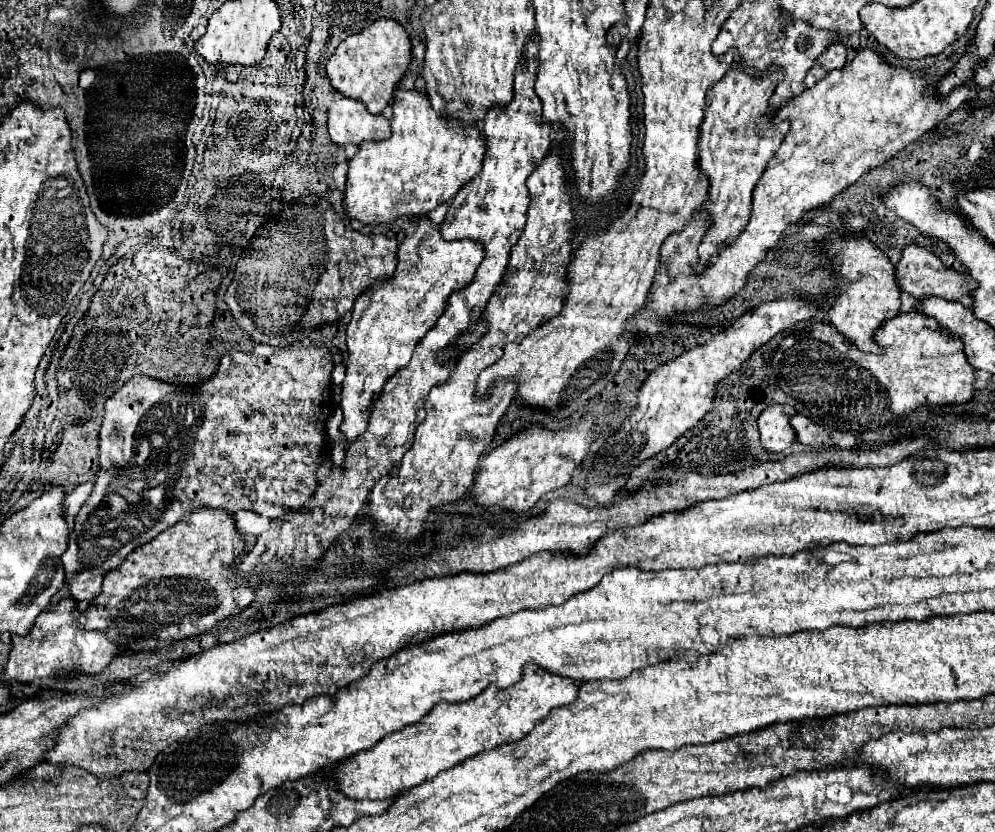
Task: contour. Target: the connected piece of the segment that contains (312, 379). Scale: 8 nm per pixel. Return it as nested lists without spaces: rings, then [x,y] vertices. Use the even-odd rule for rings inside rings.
[[[302,344],[302,352],[278,352],[278,356],[272,354],[272,360],[266,356],[256,356],[252,352],[238,352],[236,358],[234,356],[224,356],[220,360],[220,366],[216,370],[216,374],[198,386],[174,386],[174,384],[166,384],[162,380],[138,374],[134,376],[130,382],[126,382],[112,398],[106,400],[104,404],[104,420],[102,420],[102,428],[100,428],[100,470],[96,474],[96,484],[92,494],[88,496],[88,500],[82,504],[80,512],[76,514],[76,524],[74,530],[70,532],[70,540],[68,540],[68,550],[66,554],[62,554],[62,566],[66,572],[66,584],[70,590],[70,596],[76,602],[90,602],[92,598],[96,598],[100,594],[102,588],[102,574],[106,574],[112,568],[118,568],[122,564],[122,560],[136,550],[138,546],[150,542],[152,538],[156,538],[162,530],[170,528],[172,524],[180,522],[186,514],[194,512],[196,508],[208,506],[208,508],[222,508],[226,512],[238,512],[238,510],[252,510],[258,512],[262,516],[268,518],[278,518],[284,516],[286,512],[294,512],[298,508],[306,506],[306,500],[310,500],[310,496],[314,496],[314,488],[316,488],[316,470],[322,464],[322,460],[326,458],[324,454],[324,444],[326,444],[326,420],[330,416],[330,412],[318,412],[318,402],[322,402],[330,396],[332,392],[332,354],[330,350],[322,344],[318,348],[312,346],[304,346]],[[120,500],[128,502],[128,508],[120,508]]]

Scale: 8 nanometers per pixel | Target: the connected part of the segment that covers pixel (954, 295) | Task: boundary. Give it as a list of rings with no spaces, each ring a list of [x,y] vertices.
[[[910,244],[904,248],[902,258],[896,266],[896,278],[900,282],[900,288],[914,296],[914,298],[930,298],[930,296],[942,296],[944,300],[960,300],[962,296],[968,296],[974,292],[978,284],[970,280],[964,272],[956,272],[954,268],[946,268],[938,256],[928,252],[926,248],[920,248],[916,244]]]

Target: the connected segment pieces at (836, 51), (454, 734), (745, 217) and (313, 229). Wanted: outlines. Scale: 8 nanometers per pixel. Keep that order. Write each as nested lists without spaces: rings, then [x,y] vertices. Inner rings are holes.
[[[844,44],[828,46],[818,58],[816,64],[824,64],[826,68],[842,68],[846,64],[846,48]]]
[[[536,664],[524,668],[522,680],[506,690],[486,688],[482,696],[462,704],[436,704],[420,722],[392,732],[374,748],[358,752],[334,766],[334,780],[338,790],[350,798],[386,800],[404,794],[426,778],[456,766],[484,750],[510,744],[530,734],[532,728],[550,714],[556,706],[568,706],[576,700],[578,686],[574,680],[554,676]]]
[[[732,64],[726,76],[710,88],[708,94],[708,108],[704,116],[704,124],[700,130],[700,168],[710,180],[710,196],[708,196],[708,210],[712,216],[712,226],[708,228],[698,252],[700,262],[696,266],[698,272],[706,268],[706,260],[716,254],[720,248],[732,244],[740,232],[744,230],[746,222],[750,220],[752,210],[752,190],[762,176],[768,160],[776,154],[778,146],[782,144],[788,122],[774,124],[772,116],[768,114],[768,98],[776,88],[776,80],[782,78],[778,72],[776,76],[756,80]]]
[[[312,192],[312,196],[298,196],[298,200],[290,200],[290,204],[286,204],[286,208],[282,208],[282,212],[270,212],[270,216],[266,216],[266,220],[262,220],[262,224],[258,224],[258,232],[254,232],[252,242],[246,246],[246,252],[242,252],[236,272],[234,272],[234,280],[226,290],[224,302],[228,304],[234,320],[238,322],[238,326],[242,326],[242,330],[246,330],[254,342],[258,344],[268,344],[272,348],[278,346],[286,346],[292,340],[302,340],[304,336],[308,336],[310,332],[322,328],[324,324],[330,322],[338,322],[346,312],[352,310],[354,300],[376,280],[390,276],[396,268],[396,250],[398,250],[398,242],[396,238],[388,238],[384,232],[376,232],[376,234],[368,234],[368,232],[360,232],[354,230],[334,208],[330,202],[330,192]]]

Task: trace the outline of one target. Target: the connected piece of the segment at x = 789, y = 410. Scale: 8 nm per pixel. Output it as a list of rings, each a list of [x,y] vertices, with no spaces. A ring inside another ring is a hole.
[[[772,404],[766,406],[758,418],[760,444],[768,452],[784,452],[796,440],[790,418],[797,413],[790,405]]]

